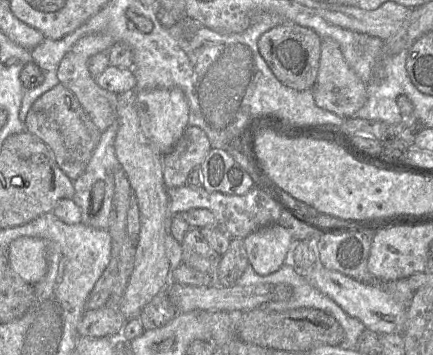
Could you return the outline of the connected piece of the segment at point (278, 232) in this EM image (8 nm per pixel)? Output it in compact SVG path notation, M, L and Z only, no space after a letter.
M278 224L260 228L243 241L249 264L262 276L276 272L292 255L292 237Z

